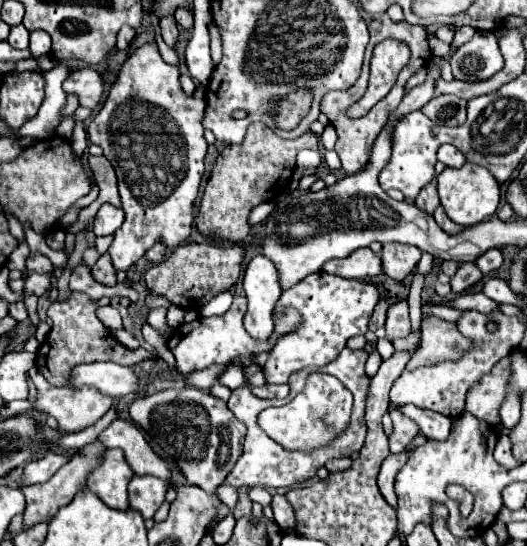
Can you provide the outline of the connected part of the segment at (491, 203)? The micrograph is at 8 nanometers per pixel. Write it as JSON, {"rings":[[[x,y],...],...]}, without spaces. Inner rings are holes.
{"rings":[[[442,145],[438,149],[438,161],[442,161],[446,165],[446,169],[438,175],[440,203],[446,211],[446,215],[454,223],[470,227],[470,225],[476,225],[496,213],[498,203],[500,203],[500,185],[496,181],[496,177],[486,167],[466,163],[464,153],[452,145]],[[450,167],[460,167],[460,169],[450,169]]]}

